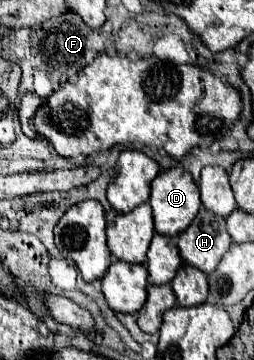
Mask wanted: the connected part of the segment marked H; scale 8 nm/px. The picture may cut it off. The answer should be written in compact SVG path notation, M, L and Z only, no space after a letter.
M201 207L193 223L179 235L177 247L183 261L199 267L207 275L213 273L225 251L229 251L231 247L225 219Z

